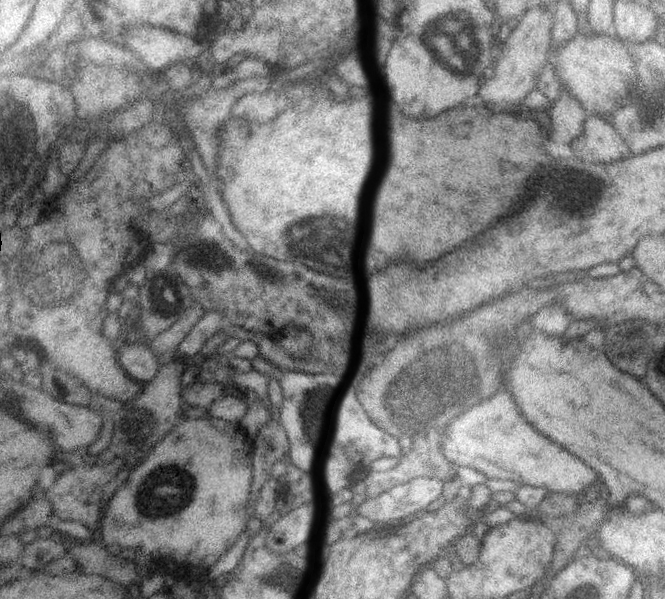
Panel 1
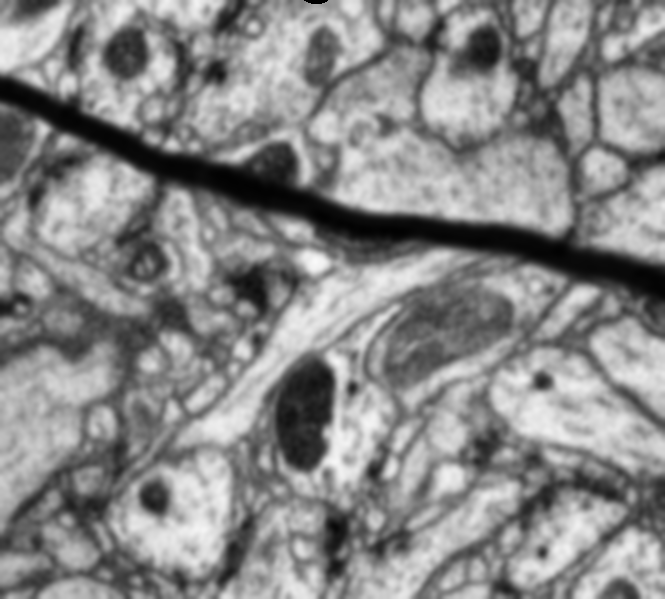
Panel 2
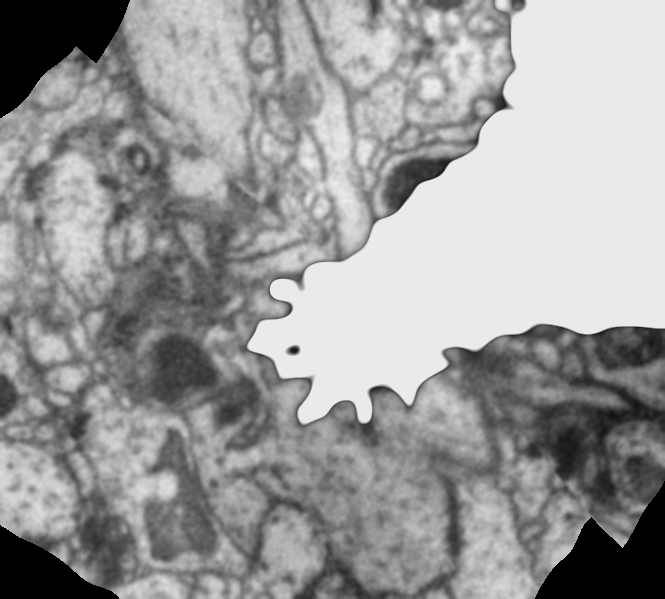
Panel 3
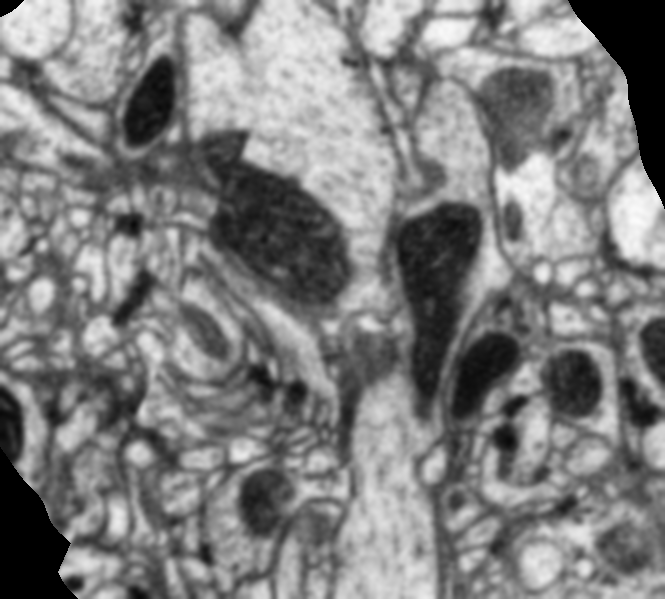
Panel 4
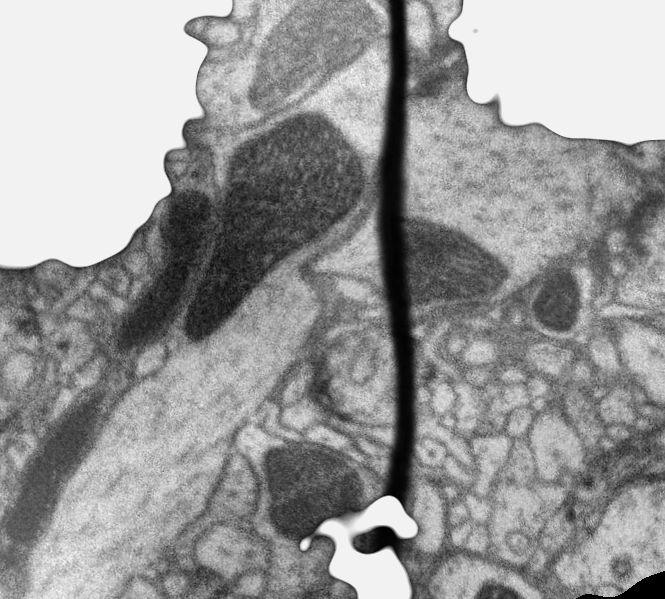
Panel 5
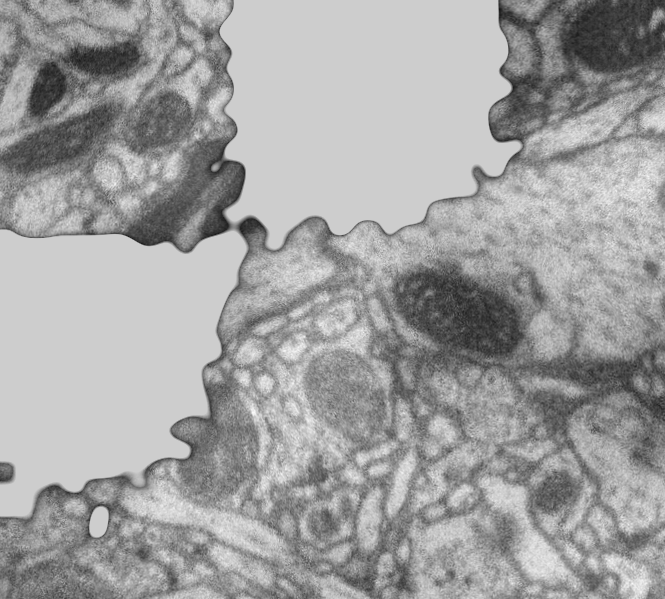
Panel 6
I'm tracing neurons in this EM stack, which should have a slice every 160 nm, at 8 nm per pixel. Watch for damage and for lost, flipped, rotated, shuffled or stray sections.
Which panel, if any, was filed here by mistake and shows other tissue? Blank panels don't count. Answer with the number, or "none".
none

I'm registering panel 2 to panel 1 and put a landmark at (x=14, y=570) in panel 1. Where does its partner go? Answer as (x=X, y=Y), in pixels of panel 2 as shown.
(x=18, y=564)

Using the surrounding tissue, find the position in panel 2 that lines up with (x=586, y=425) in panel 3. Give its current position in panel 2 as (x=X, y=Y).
(x=598, y=319)

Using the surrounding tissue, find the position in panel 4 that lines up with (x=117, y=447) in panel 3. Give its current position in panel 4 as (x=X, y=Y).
(x=563, y=231)

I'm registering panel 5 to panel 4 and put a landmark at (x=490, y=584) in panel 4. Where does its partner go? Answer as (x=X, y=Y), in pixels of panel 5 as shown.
(x=34, y=417)

